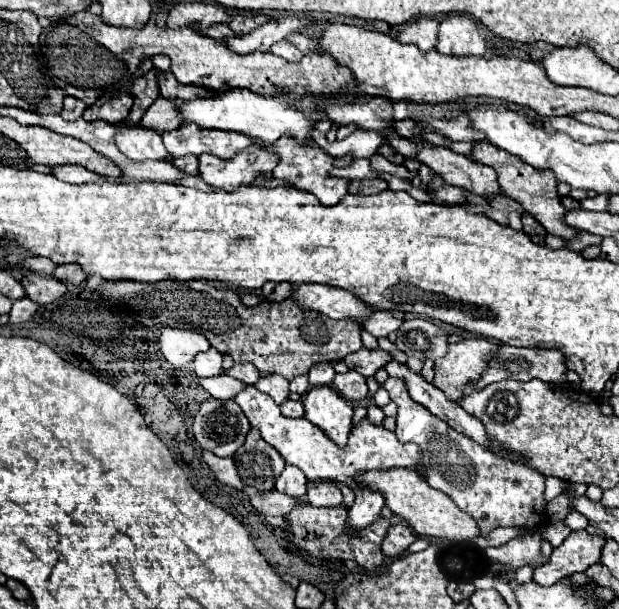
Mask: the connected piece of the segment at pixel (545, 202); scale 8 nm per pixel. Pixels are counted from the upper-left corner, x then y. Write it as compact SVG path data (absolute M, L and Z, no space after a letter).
M480 141L472 147L472 153L470 153L470 159L476 161L476 163L484 163L488 167L492 167L496 173L498 173L498 183L502 187L502 191L512 197L514 201L518 201L526 213L530 213L532 217L536 217L544 229L552 235L558 235L562 239L572 239L572 235L576 235L578 231L568 227L564 223L564 205L560 203L560 197L556 193L556 177L554 173L550 171L538 171L538 169L532 169L530 165L526 165L524 161L520 161L518 157L502 151L502 149L496 149L492 143L488 141Z

